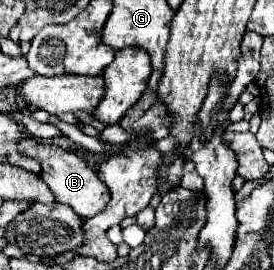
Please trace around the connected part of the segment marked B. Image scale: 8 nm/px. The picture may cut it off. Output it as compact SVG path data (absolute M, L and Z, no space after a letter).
M23 141L21 149L23 149L23 153L27 157L33 157L33 159L37 159L41 163L41 167L43 167L41 179L53 191L55 199L59 203L67 203L69 207L73 207L73 211L79 213L81 217L89 219L91 215L97 215L99 211L103 211L105 205L109 203L109 189L99 179L99 175L79 155L69 153L63 147L53 145L53 143L45 143L45 141L41 141L41 143Z

